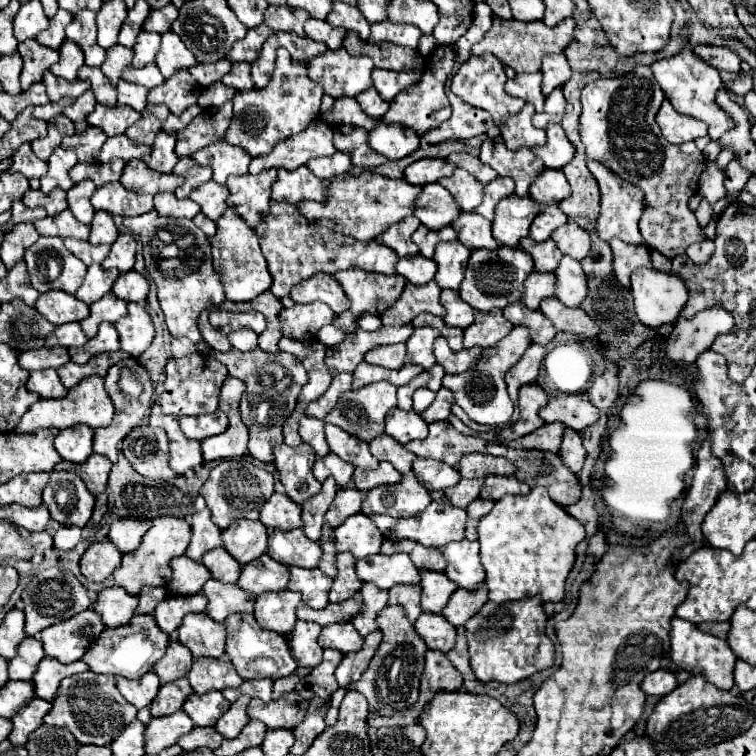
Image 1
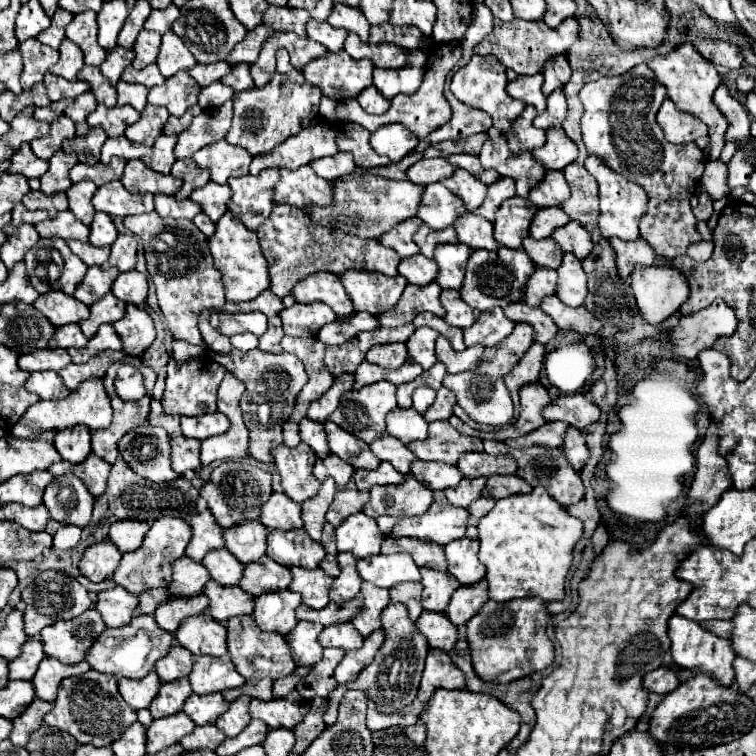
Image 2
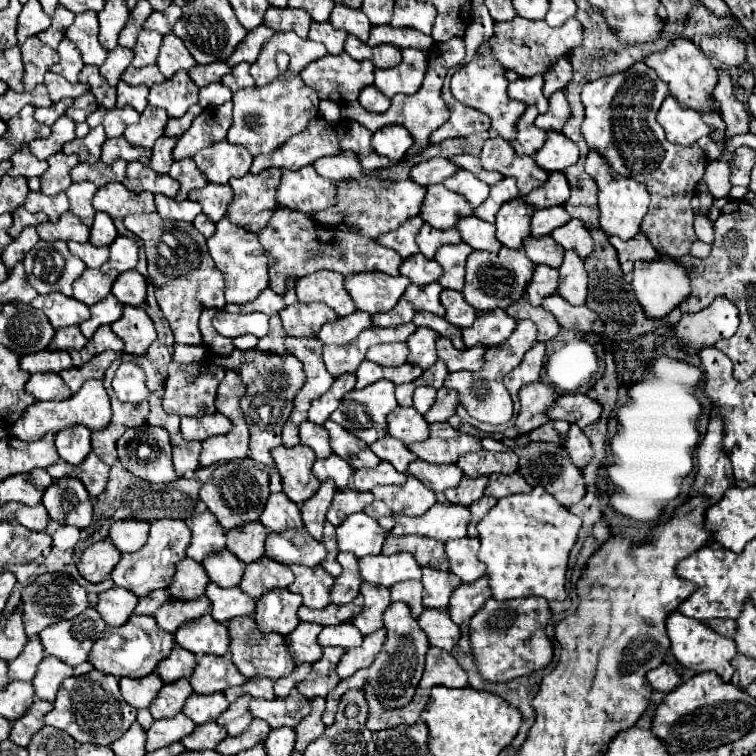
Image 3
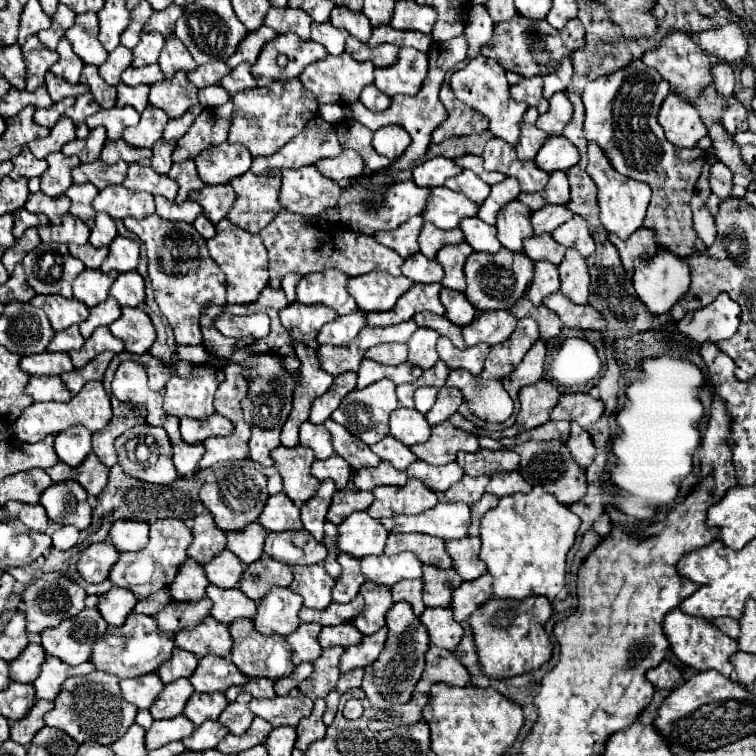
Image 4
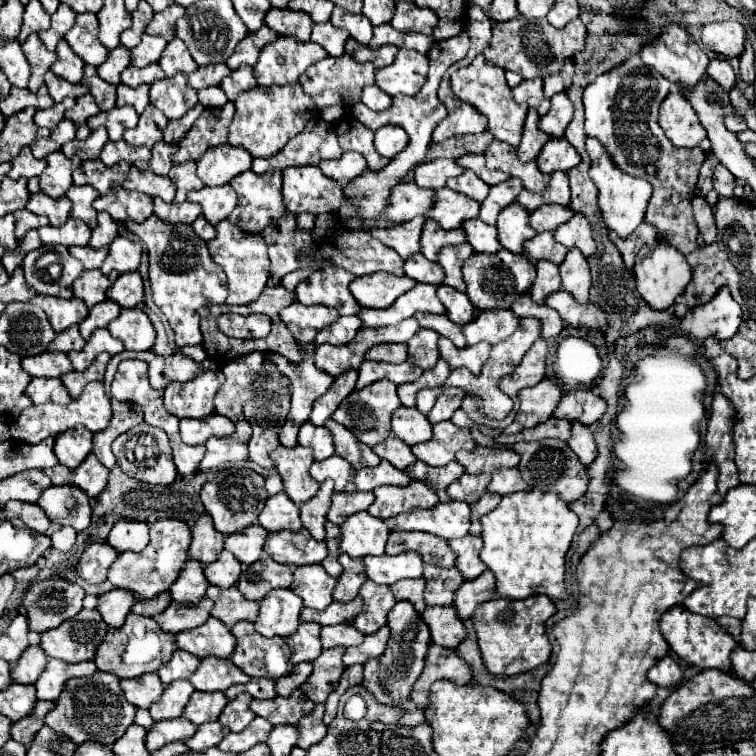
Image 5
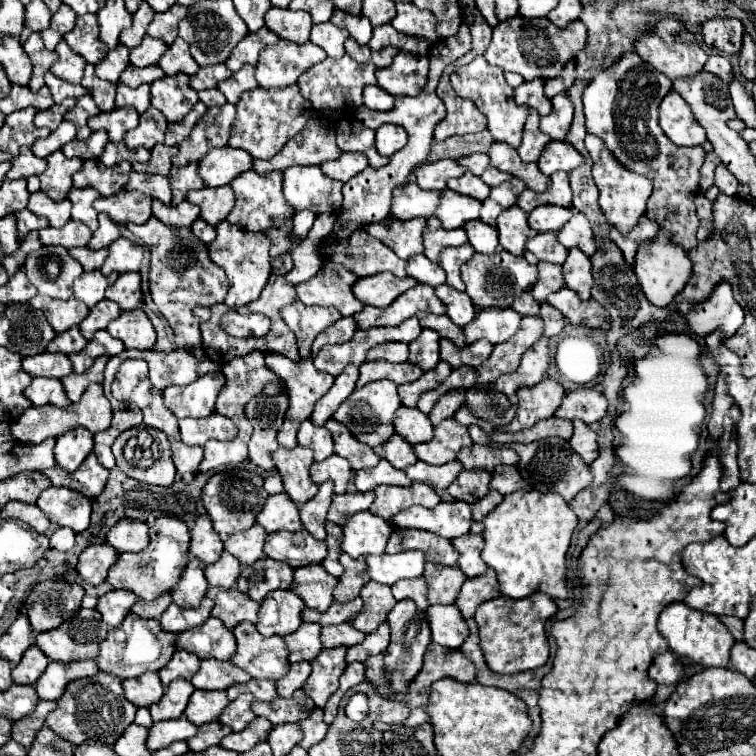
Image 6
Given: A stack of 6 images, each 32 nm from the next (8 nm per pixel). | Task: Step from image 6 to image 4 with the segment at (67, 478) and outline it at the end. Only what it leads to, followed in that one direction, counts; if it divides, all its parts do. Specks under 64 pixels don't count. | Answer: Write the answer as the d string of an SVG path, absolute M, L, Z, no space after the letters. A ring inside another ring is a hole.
M88 454L86 460L78 466L78 468L68 468L68 464L64 462L58 462L56 466L52 468L46 468L48 476L54 480L54 482L64 482L64 480L76 480L84 486L84 490L90 494L90 496L98 496L104 488L106 488L106 482L108 482L108 472L110 468L104 466L98 456Z

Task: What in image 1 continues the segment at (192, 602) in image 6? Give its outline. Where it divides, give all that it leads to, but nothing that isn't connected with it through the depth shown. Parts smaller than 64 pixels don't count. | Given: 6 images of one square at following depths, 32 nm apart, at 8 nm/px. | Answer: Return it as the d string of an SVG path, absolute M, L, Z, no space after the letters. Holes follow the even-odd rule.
M178 556L176 560L172 560L172 580L168 584L168 590L172 594L198 594L202 592L202 586L210 580L210 572L208 568L204 568L202 562L194 562L188 560L188 556Z

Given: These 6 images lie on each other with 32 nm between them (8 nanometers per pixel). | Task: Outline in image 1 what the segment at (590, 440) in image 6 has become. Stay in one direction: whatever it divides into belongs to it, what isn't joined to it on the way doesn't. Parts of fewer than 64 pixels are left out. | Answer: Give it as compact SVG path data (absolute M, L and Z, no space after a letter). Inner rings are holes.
M566 428L560 444L560 458L564 460L564 466L572 470L572 474L580 474L582 464L586 460L586 450L582 446L582 436L570 428Z

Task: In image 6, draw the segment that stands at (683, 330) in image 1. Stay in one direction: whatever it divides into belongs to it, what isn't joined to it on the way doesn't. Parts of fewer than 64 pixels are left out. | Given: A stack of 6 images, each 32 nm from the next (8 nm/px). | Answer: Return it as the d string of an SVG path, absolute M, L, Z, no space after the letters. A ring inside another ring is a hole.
M728 282L718 284L706 302L694 304L686 314L688 332L698 338L706 338L712 332L724 332L724 338L730 338L736 334L742 322L744 310L734 300Z

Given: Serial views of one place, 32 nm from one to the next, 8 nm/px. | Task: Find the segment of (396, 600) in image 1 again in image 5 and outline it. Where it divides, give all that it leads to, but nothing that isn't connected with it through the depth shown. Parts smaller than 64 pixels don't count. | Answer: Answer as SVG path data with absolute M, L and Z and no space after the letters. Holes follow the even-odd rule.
M416 578L416 580L400 580L392 586L392 594L396 600L408 600L416 606L416 612L424 612L426 602L424 602L424 580Z

